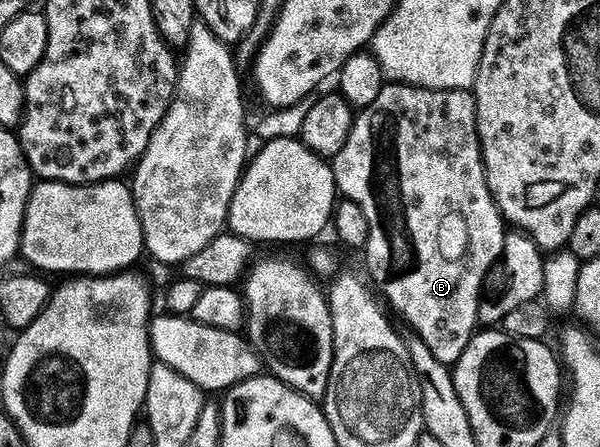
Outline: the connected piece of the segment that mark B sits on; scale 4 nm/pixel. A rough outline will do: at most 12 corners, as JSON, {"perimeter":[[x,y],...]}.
{"perimeter":[[385,83],[421,266],[389,306],[441,365],[507,222],[467,89]]}

